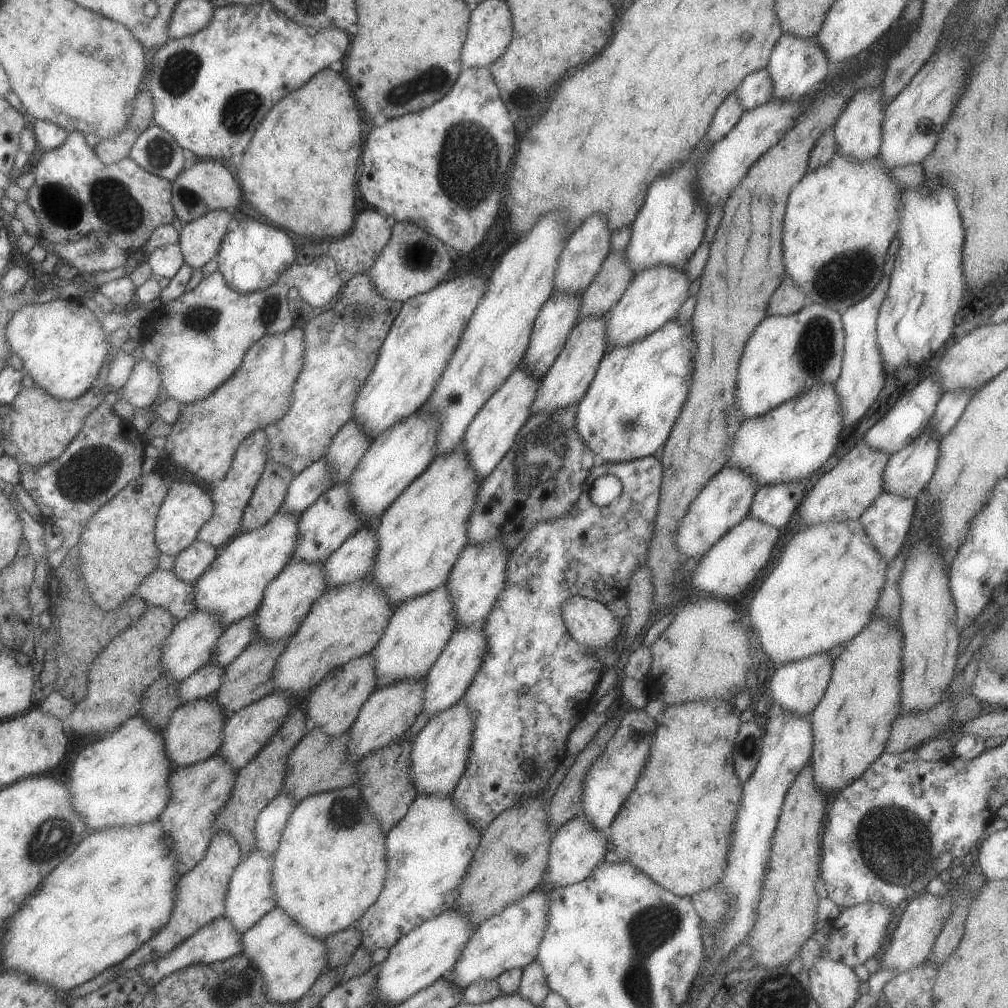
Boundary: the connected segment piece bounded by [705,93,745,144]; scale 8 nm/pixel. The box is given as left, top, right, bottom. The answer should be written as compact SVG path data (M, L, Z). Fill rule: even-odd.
M730 94L716 110L705 138L708 139L710 144L719 142L724 136L730 133L730 130L732 130L736 124L738 124L744 112L745 110L742 108L742 104L738 102L736 94Z

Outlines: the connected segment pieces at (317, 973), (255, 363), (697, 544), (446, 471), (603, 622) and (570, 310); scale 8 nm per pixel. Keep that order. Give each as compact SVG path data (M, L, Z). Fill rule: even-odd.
M276 908L242 933L240 940L242 954L262 974L262 982L266 984L266 996L274 1004L296 1003L310 991L328 966L328 952L324 941L302 934L298 924Z
M292 328L284 334L270 334L260 338L244 356L242 366L238 368L225 382L222 382L212 394L180 408L178 420L172 426L170 441L173 448L170 456L186 471L195 474L199 481L216 484L223 480L230 470L234 454L244 438L256 430L263 430L266 426L278 422L290 409L290 398L294 382L304 366L304 330Z
M725 465L704 489L692 504L690 504L688 514L682 518L676 534L674 534L674 546L682 560L700 556L702 557L726 532L745 520L750 513L752 500L759 490L758 482L744 470L738 470L734 466Z
M460 444L454 450L435 458L428 469L414 480L381 516L376 528L380 550L370 578L374 588L382 592L382 598L393 611L398 610L404 602L430 594L434 588L440 588L448 582L454 564L468 545L468 518L474 510L481 484L472 472L466 452Z
M587 595L568 598L562 604L562 620L571 638L588 649L614 643L624 625L608 605Z
M556 292L538 312L534 328L532 328L532 334L530 334L530 346L526 348L526 354L523 355L521 361L522 366L526 366L526 370L530 370L530 374L534 378L544 378L556 358L560 355L560 352L562 352L570 332L580 322L578 320L580 306L582 306L580 302L582 302L582 297L578 296L578 294L572 296L572 294Z

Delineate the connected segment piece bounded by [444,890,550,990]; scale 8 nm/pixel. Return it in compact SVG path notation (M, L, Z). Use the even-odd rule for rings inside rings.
M532 890L522 896L518 902L510 904L506 910L494 914L486 922L474 930L466 948L458 956L452 970L444 976L450 984L466 990L474 982L497 979L500 974L512 969L523 969L536 959L538 944L542 940L542 932L546 930L546 918L550 908L550 891Z

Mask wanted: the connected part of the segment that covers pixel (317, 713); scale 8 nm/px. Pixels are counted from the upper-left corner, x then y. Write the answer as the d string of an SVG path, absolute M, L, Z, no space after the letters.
M371 654L355 658L346 665L332 670L310 694L308 718L325 734L337 736L348 733L356 721L364 702L377 690L374 658Z

